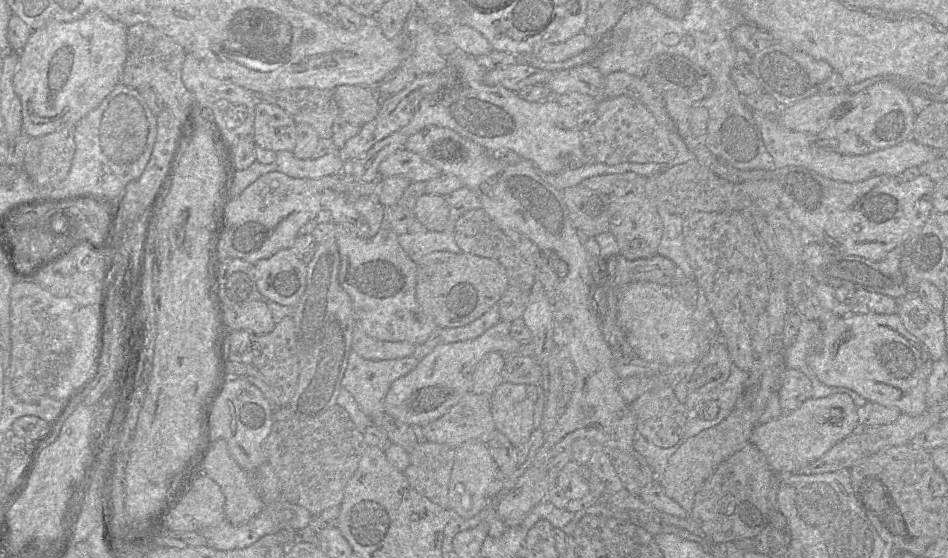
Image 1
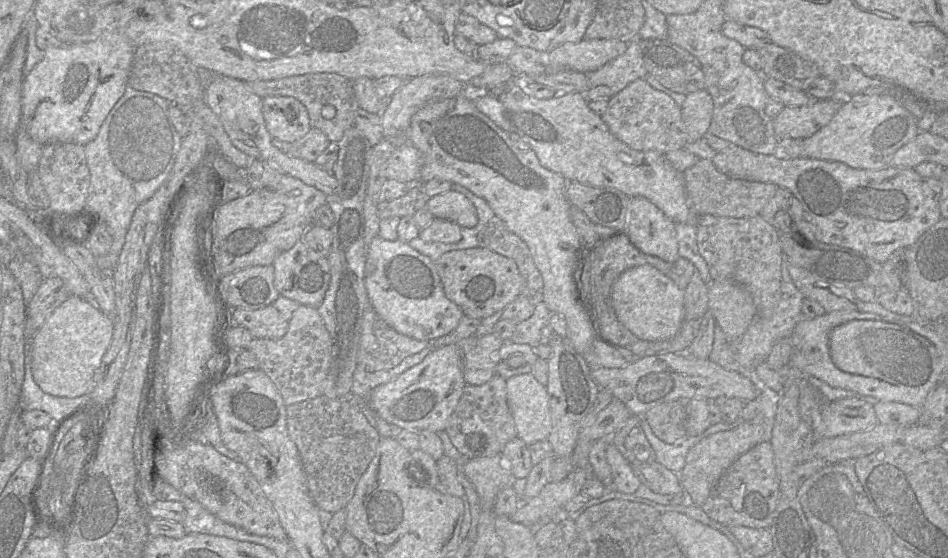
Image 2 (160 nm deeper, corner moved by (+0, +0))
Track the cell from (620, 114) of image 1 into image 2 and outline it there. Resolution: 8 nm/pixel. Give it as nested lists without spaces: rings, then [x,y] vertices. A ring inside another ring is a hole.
[[[644,78],[633,81],[613,95],[601,117],[610,132],[634,150],[666,154],[687,145],[681,107],[669,95],[653,88]]]

